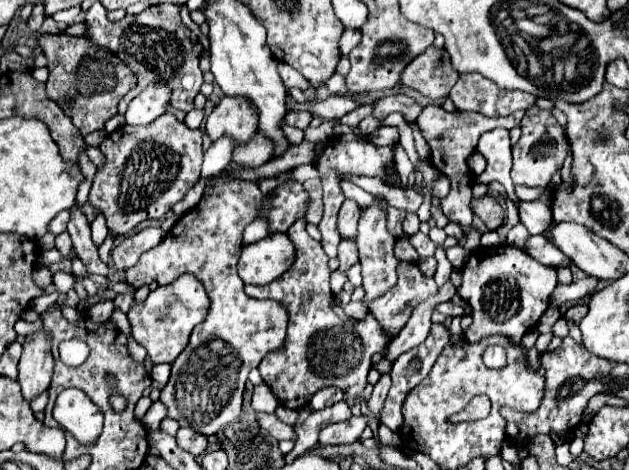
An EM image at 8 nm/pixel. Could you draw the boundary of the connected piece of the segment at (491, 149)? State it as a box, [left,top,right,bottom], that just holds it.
[477,128,521,208]

